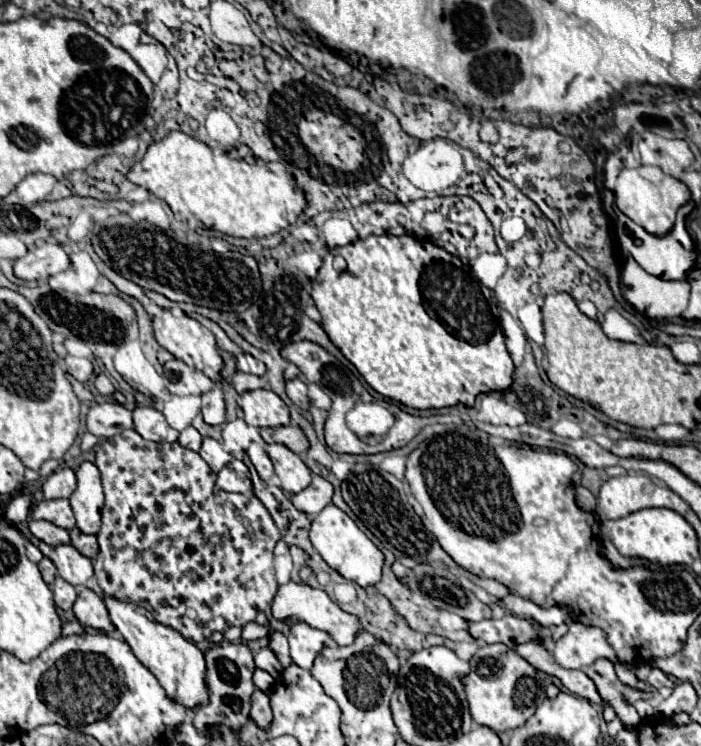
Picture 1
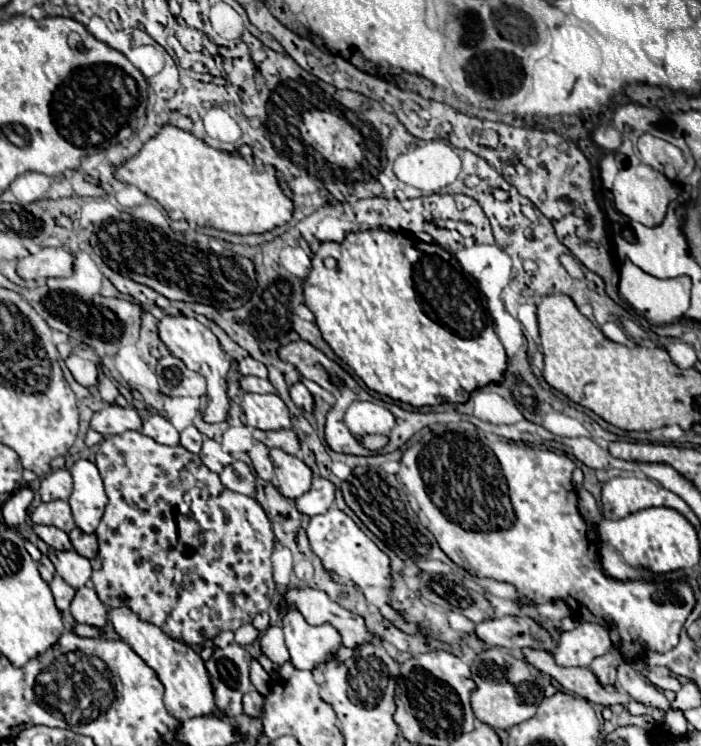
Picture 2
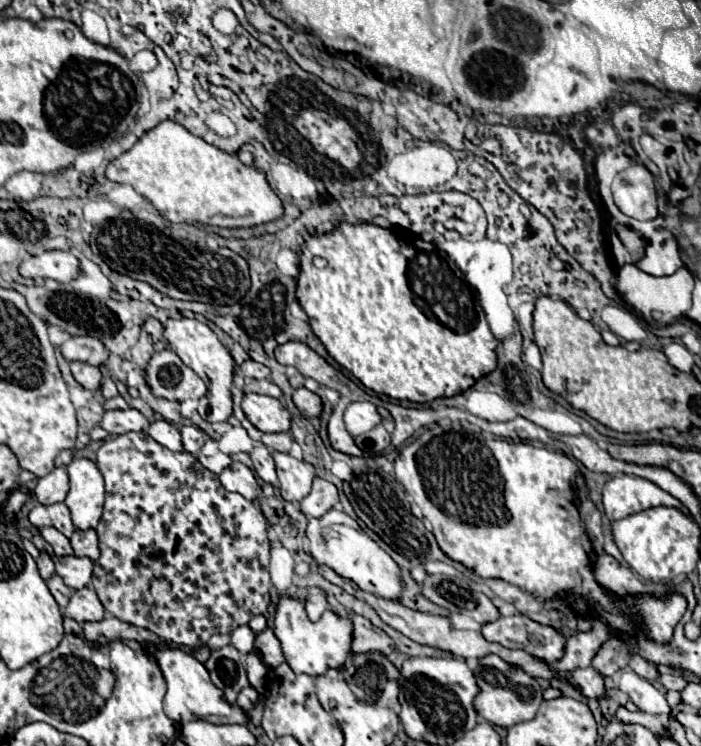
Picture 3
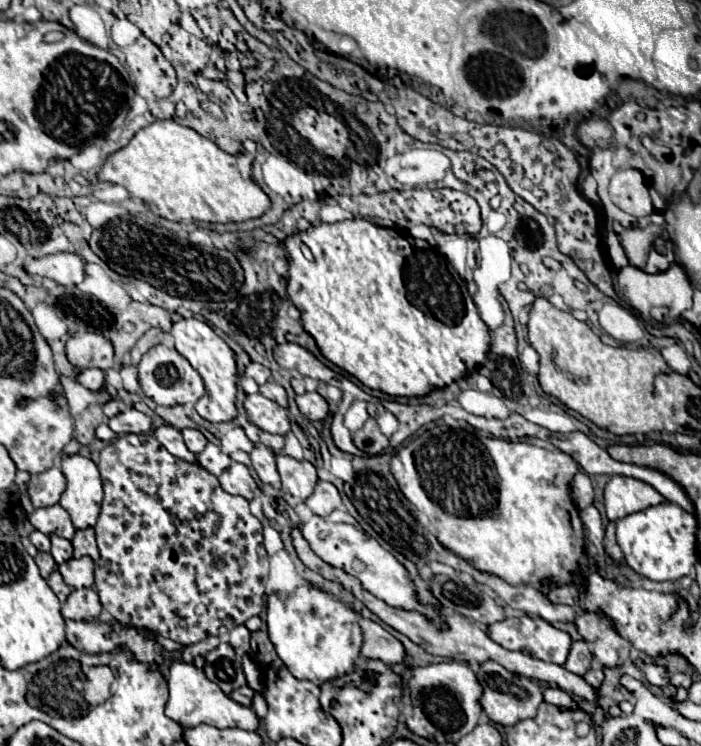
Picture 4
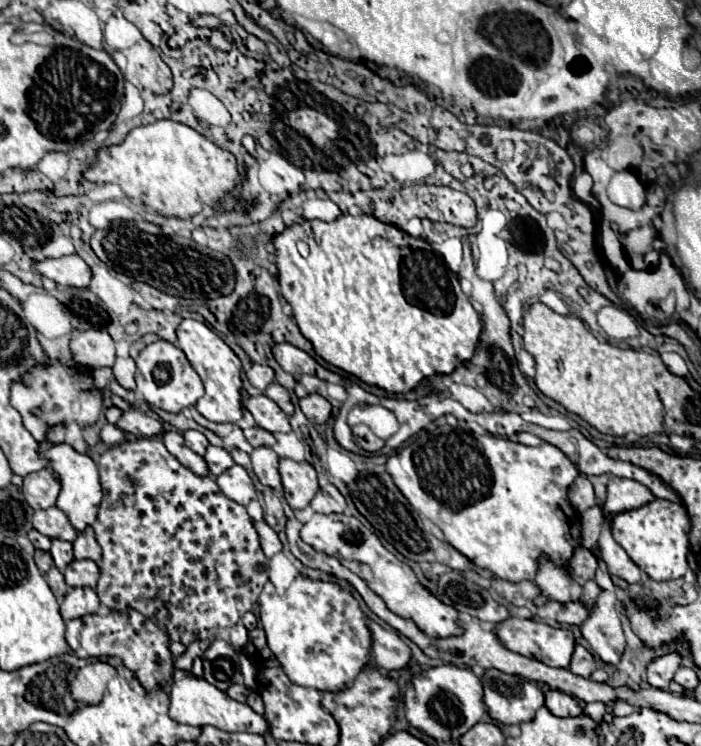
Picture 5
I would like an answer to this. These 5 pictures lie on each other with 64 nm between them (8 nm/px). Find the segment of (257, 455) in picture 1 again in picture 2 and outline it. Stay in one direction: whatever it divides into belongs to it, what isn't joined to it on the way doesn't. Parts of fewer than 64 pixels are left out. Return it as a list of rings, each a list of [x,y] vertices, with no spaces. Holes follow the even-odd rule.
[[[254,442],[252,450],[248,454],[252,458],[252,466],[254,466],[256,474],[262,480],[272,480],[274,478],[274,466],[272,466],[272,460],[268,456],[268,448],[262,442]]]

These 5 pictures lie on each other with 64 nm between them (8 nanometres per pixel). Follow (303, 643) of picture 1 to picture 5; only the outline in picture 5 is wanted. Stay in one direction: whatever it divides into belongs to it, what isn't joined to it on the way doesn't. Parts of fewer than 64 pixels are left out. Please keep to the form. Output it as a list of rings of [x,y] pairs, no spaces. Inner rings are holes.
[[[296,578],[286,596],[276,594],[276,590],[266,584],[260,594],[260,622],[266,630],[268,646],[282,664],[288,678],[300,686],[310,686],[320,692],[340,690],[352,684],[354,676],[370,660],[370,630],[366,628],[366,616],[358,608],[358,602],[352,594],[340,590],[332,582],[316,582],[310,578]]]

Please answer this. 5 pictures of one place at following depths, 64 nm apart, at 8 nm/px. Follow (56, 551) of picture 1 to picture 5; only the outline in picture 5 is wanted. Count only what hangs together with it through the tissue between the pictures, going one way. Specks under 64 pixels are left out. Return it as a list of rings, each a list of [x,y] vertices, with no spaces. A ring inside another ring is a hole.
[[[72,560],[72,564],[68,564],[68,568],[64,568],[62,574],[66,578],[66,584],[72,588],[76,586],[96,588],[98,566],[92,560]]]

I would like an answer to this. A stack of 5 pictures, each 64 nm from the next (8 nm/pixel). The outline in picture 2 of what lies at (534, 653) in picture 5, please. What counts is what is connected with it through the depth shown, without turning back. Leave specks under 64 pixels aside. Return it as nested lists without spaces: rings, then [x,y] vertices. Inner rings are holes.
[[[504,616],[494,620],[484,620],[476,624],[474,630],[480,640],[488,646],[500,646],[506,650],[520,650],[524,646],[552,650],[552,636],[532,618],[528,616]]]

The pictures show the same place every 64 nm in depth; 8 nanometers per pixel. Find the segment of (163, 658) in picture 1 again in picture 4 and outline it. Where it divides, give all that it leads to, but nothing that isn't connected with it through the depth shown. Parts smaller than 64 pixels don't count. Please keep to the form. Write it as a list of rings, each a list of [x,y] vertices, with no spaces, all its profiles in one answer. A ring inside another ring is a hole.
[[[180,658],[172,660],[166,672],[170,698],[166,702],[166,716],[182,726],[198,726],[198,724],[210,724],[216,728],[230,728],[238,726],[244,730],[256,730],[258,716],[246,708],[236,704],[232,698],[228,698],[218,684],[210,682],[204,676],[204,670],[196,668],[192,662],[182,662]]]

